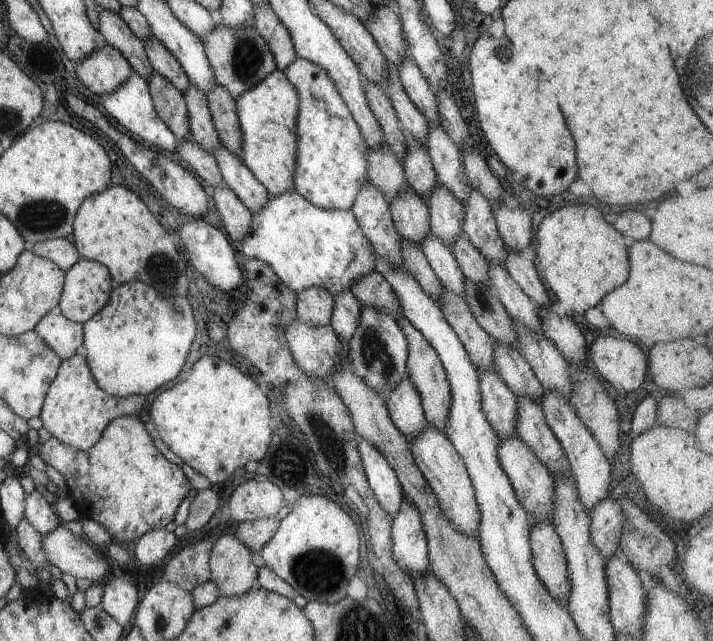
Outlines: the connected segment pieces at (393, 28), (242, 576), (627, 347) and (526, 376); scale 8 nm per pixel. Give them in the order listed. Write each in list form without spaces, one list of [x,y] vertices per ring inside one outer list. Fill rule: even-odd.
[[[389,4],[372,7],[372,18],[366,22],[366,28],[374,37],[383,56],[390,64],[398,69],[400,62],[408,58],[406,50],[406,38],[402,32],[402,22]]]
[[[224,535],[217,538],[213,543],[210,553],[210,578],[218,588],[220,597],[232,598],[233,596],[242,596],[248,590],[255,588],[257,582],[258,567],[252,561],[254,553],[250,548],[246,548],[236,536]]]
[[[601,336],[594,340],[590,346],[590,366],[598,376],[608,380],[616,390],[628,395],[630,390],[644,388],[644,380],[648,370],[648,362],[644,352],[630,339],[614,338],[614,336]]]
[[[500,346],[494,350],[494,367],[500,378],[518,398],[530,398],[541,404],[544,388],[521,351],[512,346]]]

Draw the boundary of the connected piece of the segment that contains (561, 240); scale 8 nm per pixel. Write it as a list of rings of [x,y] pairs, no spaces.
[[[591,205],[560,206],[543,218],[536,230],[530,254],[538,261],[535,264],[538,276],[553,300],[553,305],[563,312],[584,314],[589,308],[598,307],[606,294],[622,286],[628,278],[629,254],[626,240],[604,217],[600,209]]]

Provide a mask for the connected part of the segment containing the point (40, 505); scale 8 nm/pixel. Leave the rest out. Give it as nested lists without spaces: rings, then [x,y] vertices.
[[[37,489],[34,492],[26,493],[24,504],[26,504],[24,509],[25,519],[42,536],[48,534],[51,530],[56,530],[56,526],[62,524],[53,506],[46,501],[46,498]]]

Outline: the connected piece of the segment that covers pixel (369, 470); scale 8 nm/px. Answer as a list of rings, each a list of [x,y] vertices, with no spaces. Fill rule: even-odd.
[[[360,436],[356,442],[358,442],[358,452],[370,490],[374,492],[382,510],[385,510],[386,514],[390,514],[394,518],[400,510],[403,497],[400,481],[395,470],[392,470],[390,464],[386,462],[386,458],[370,442],[366,442]]]

